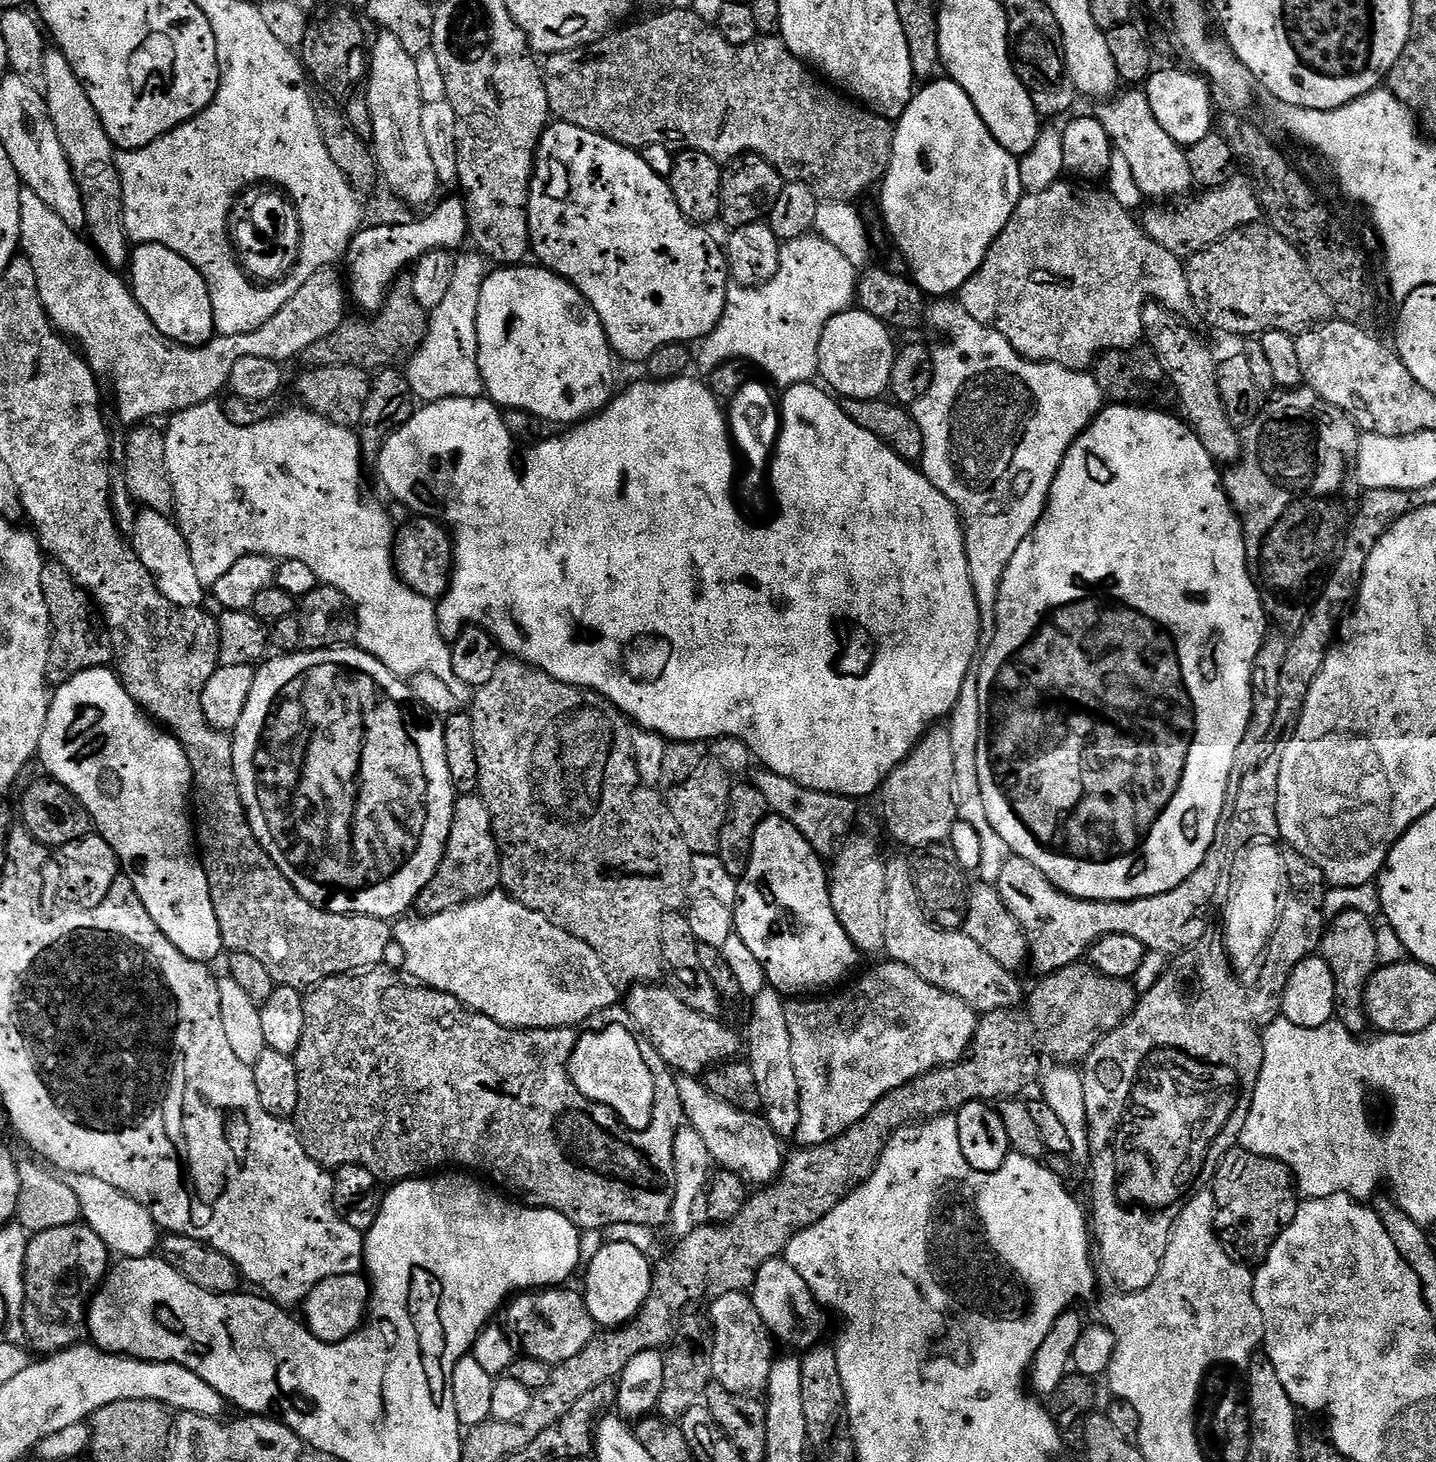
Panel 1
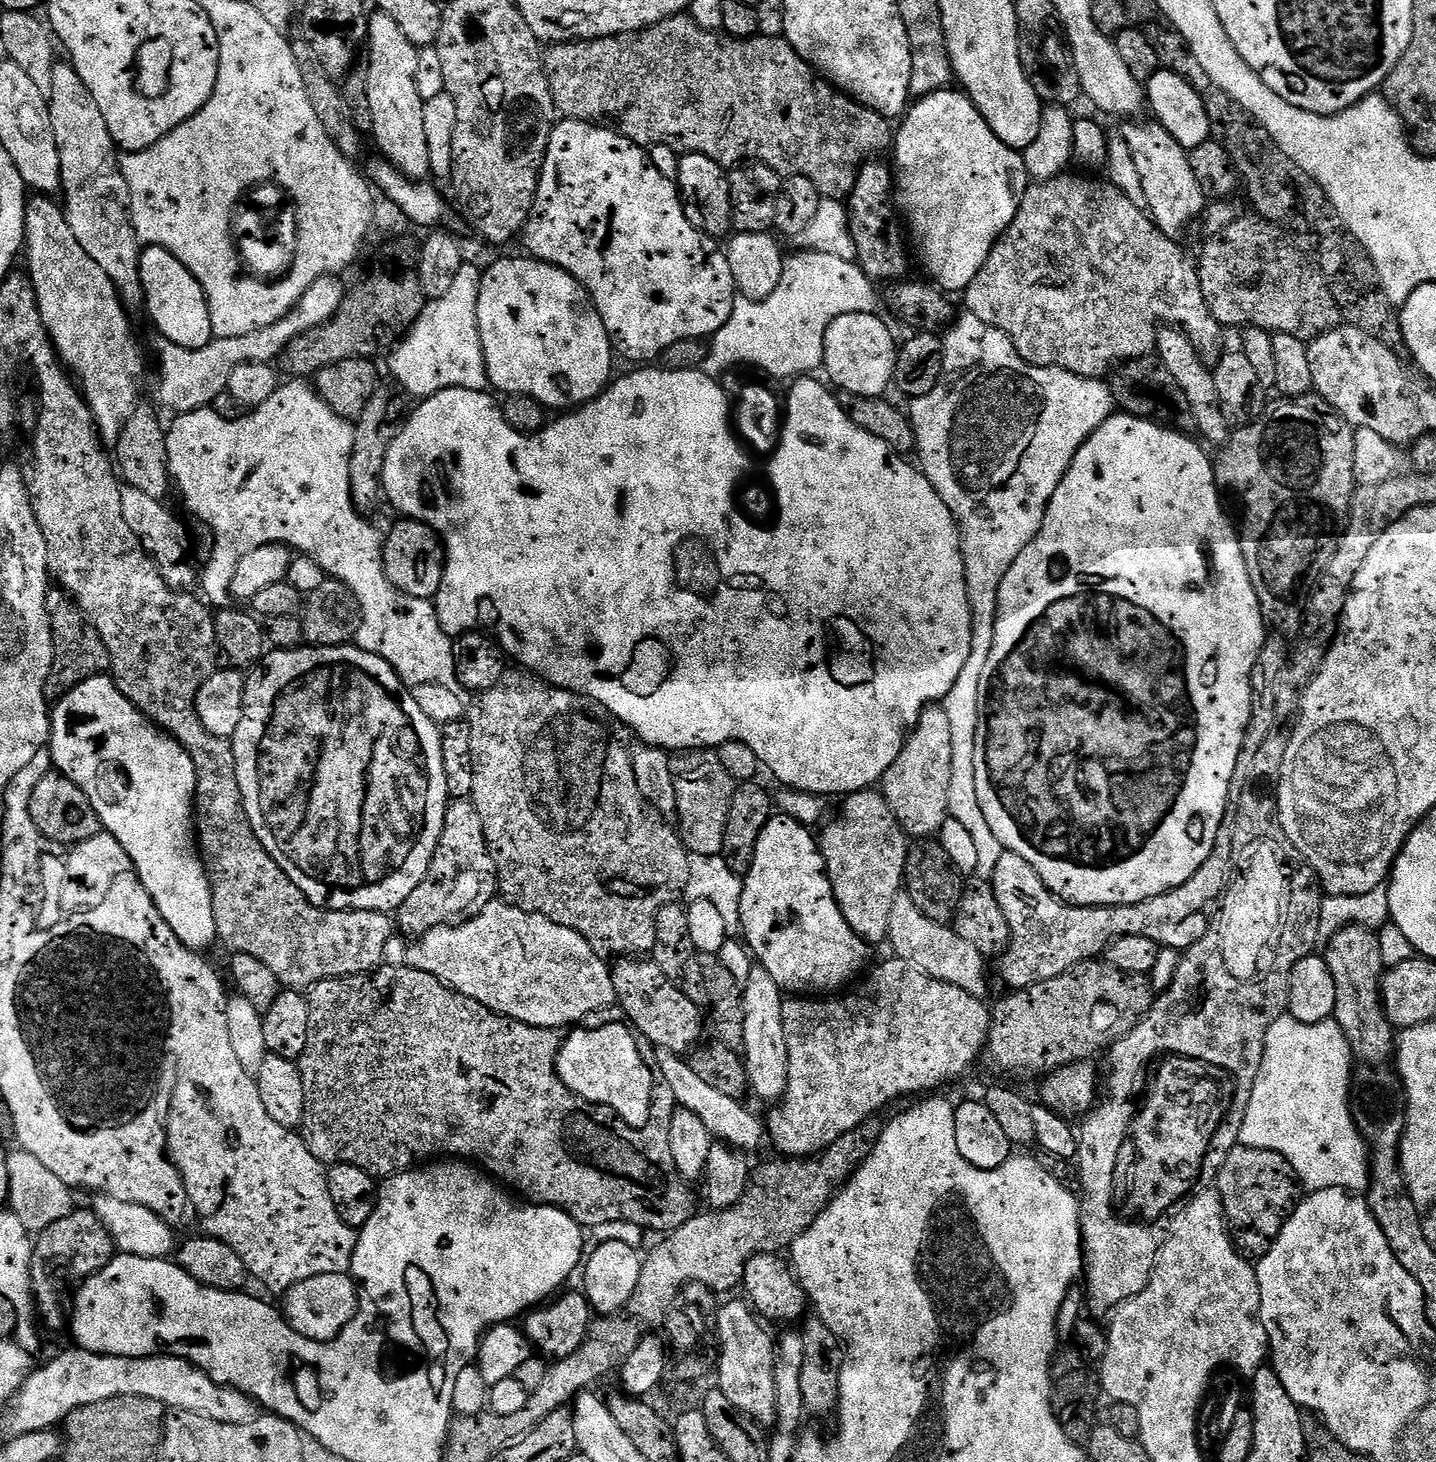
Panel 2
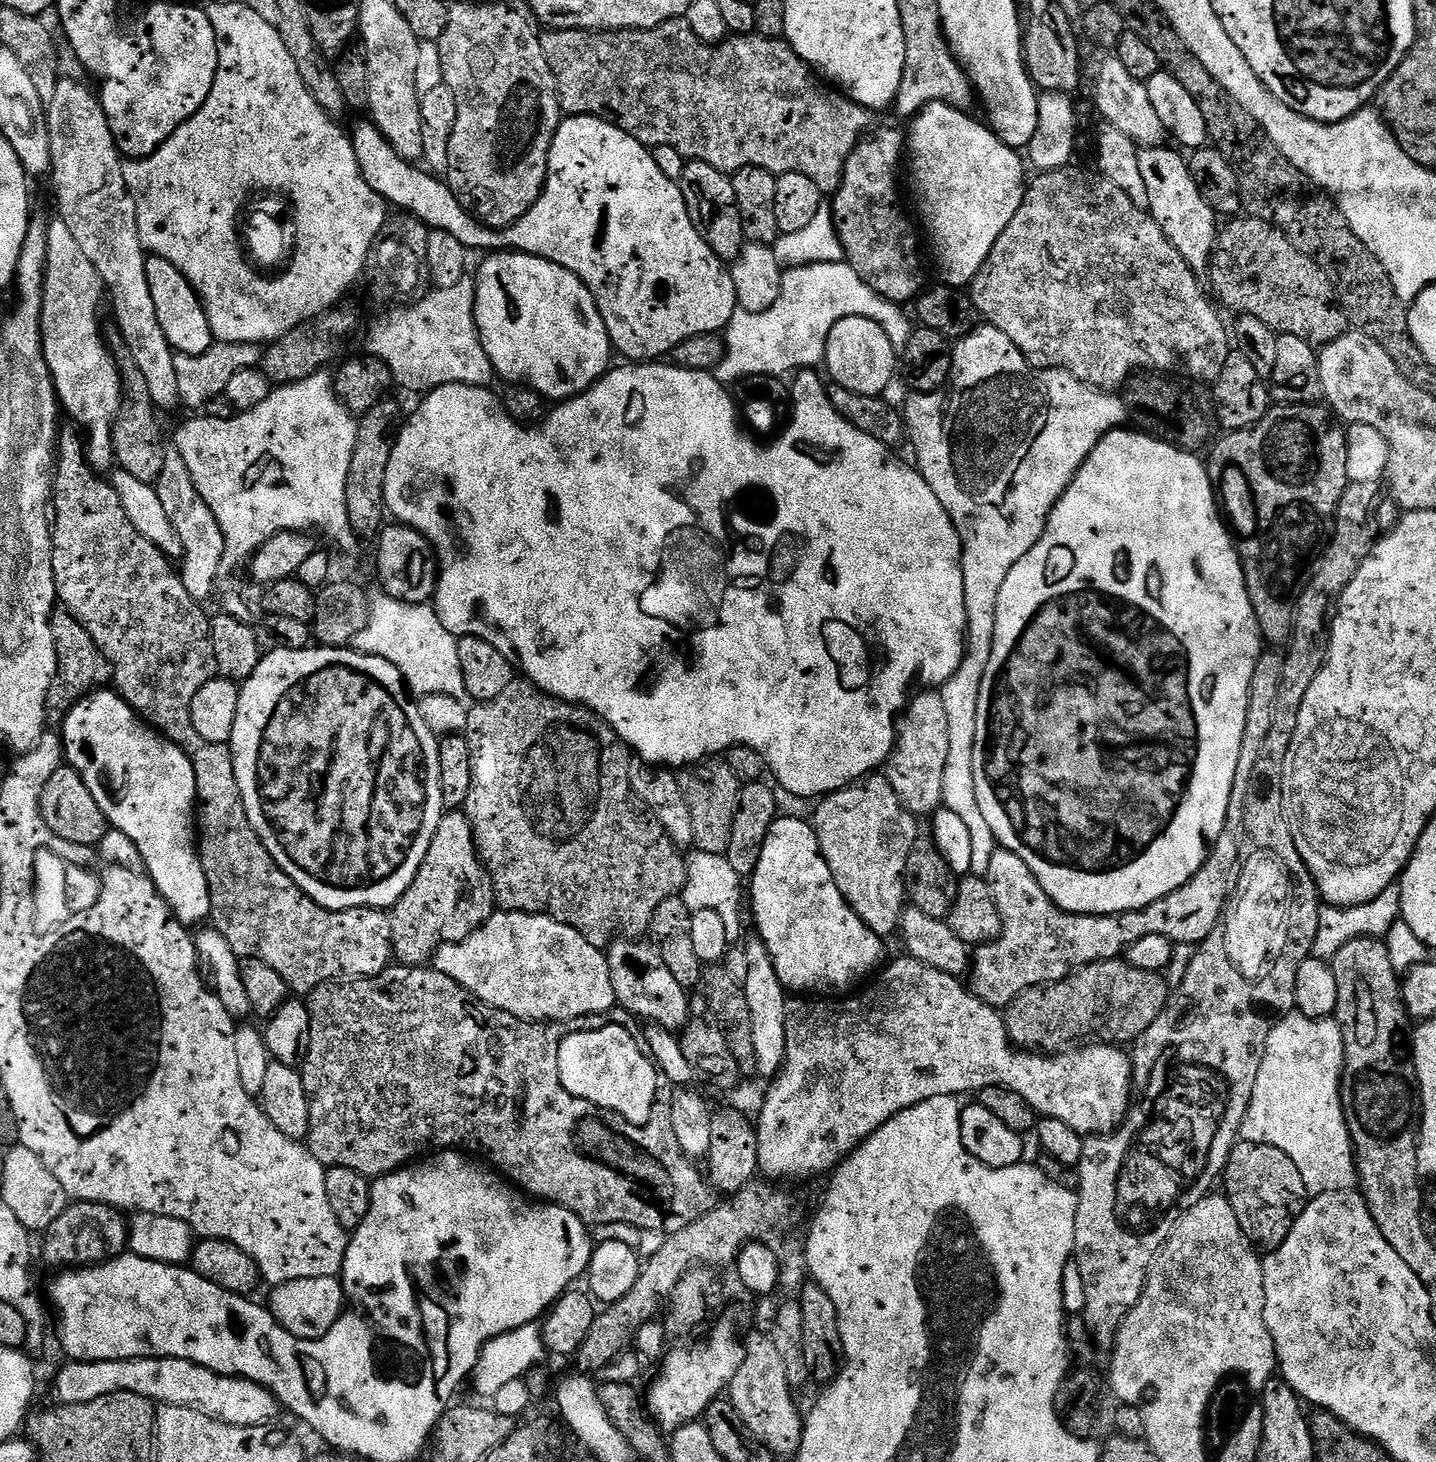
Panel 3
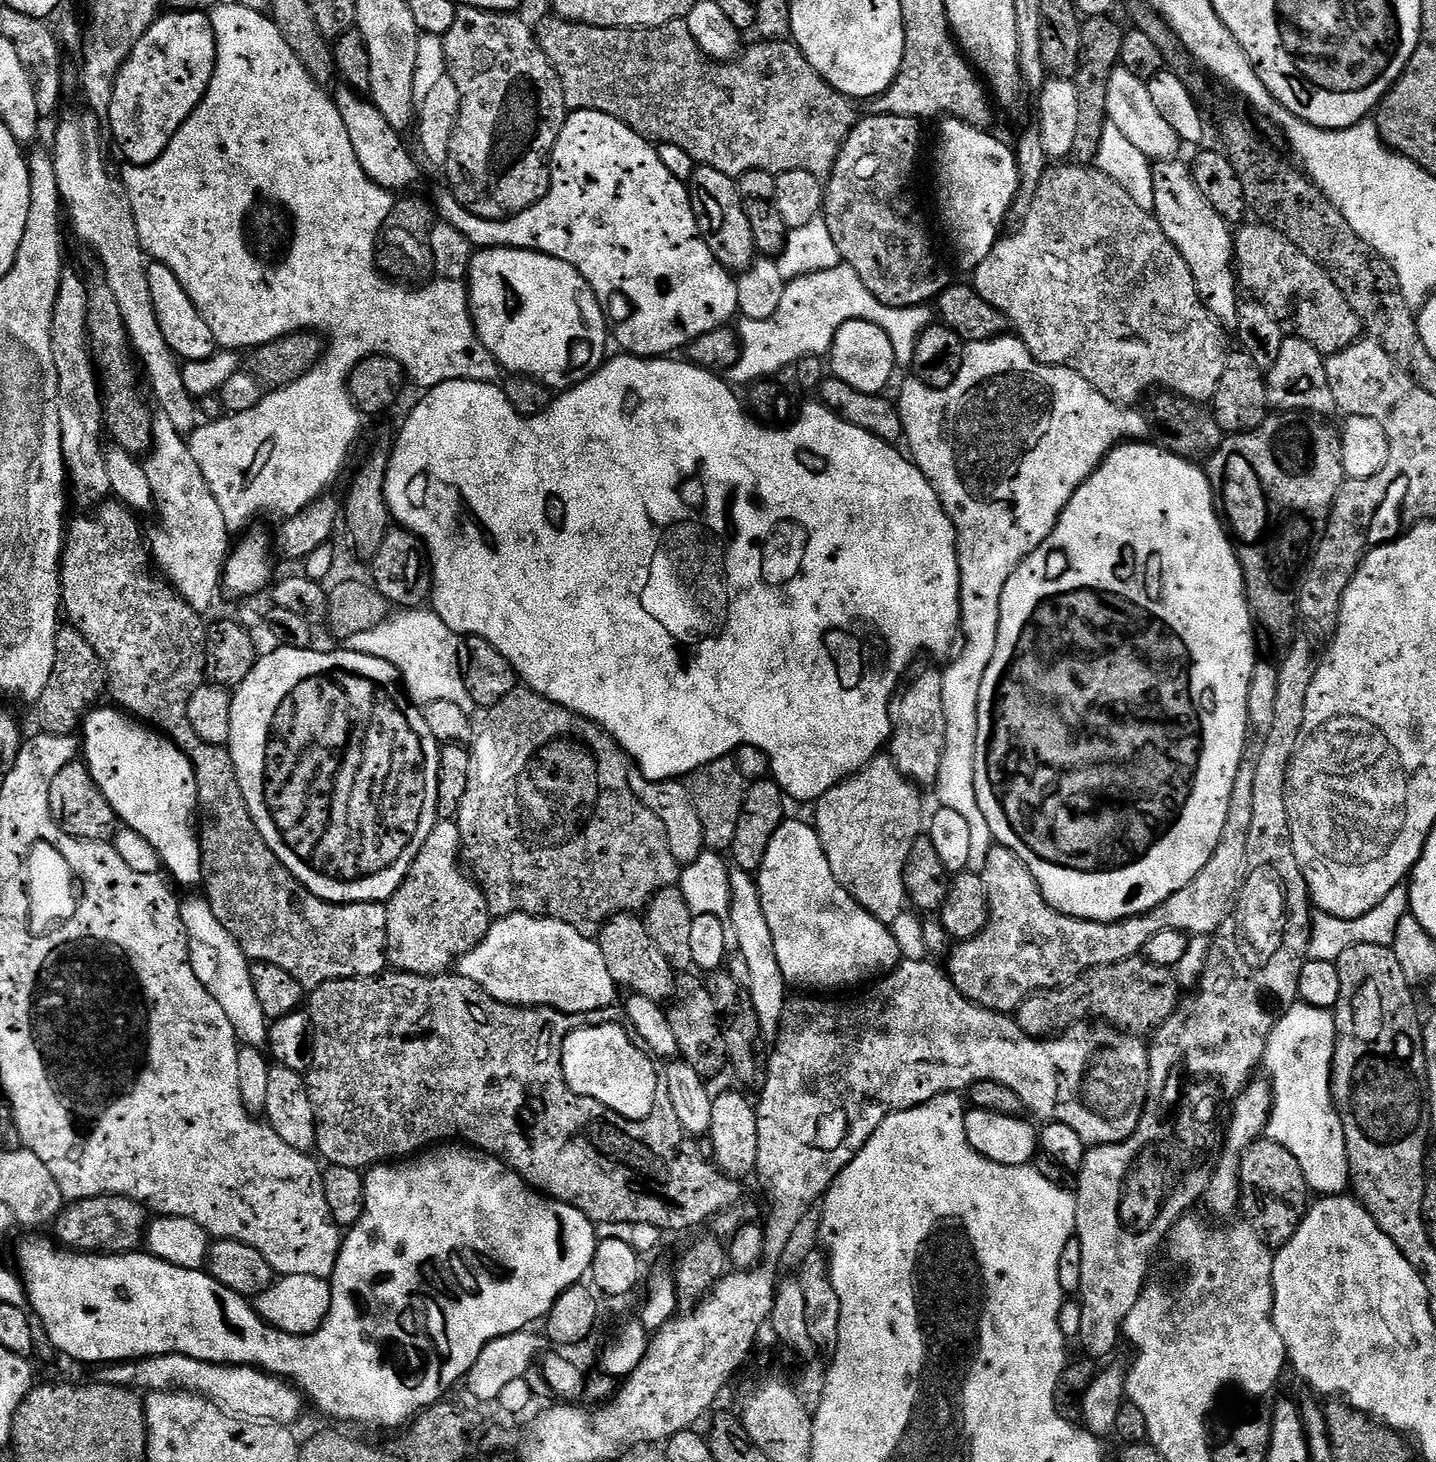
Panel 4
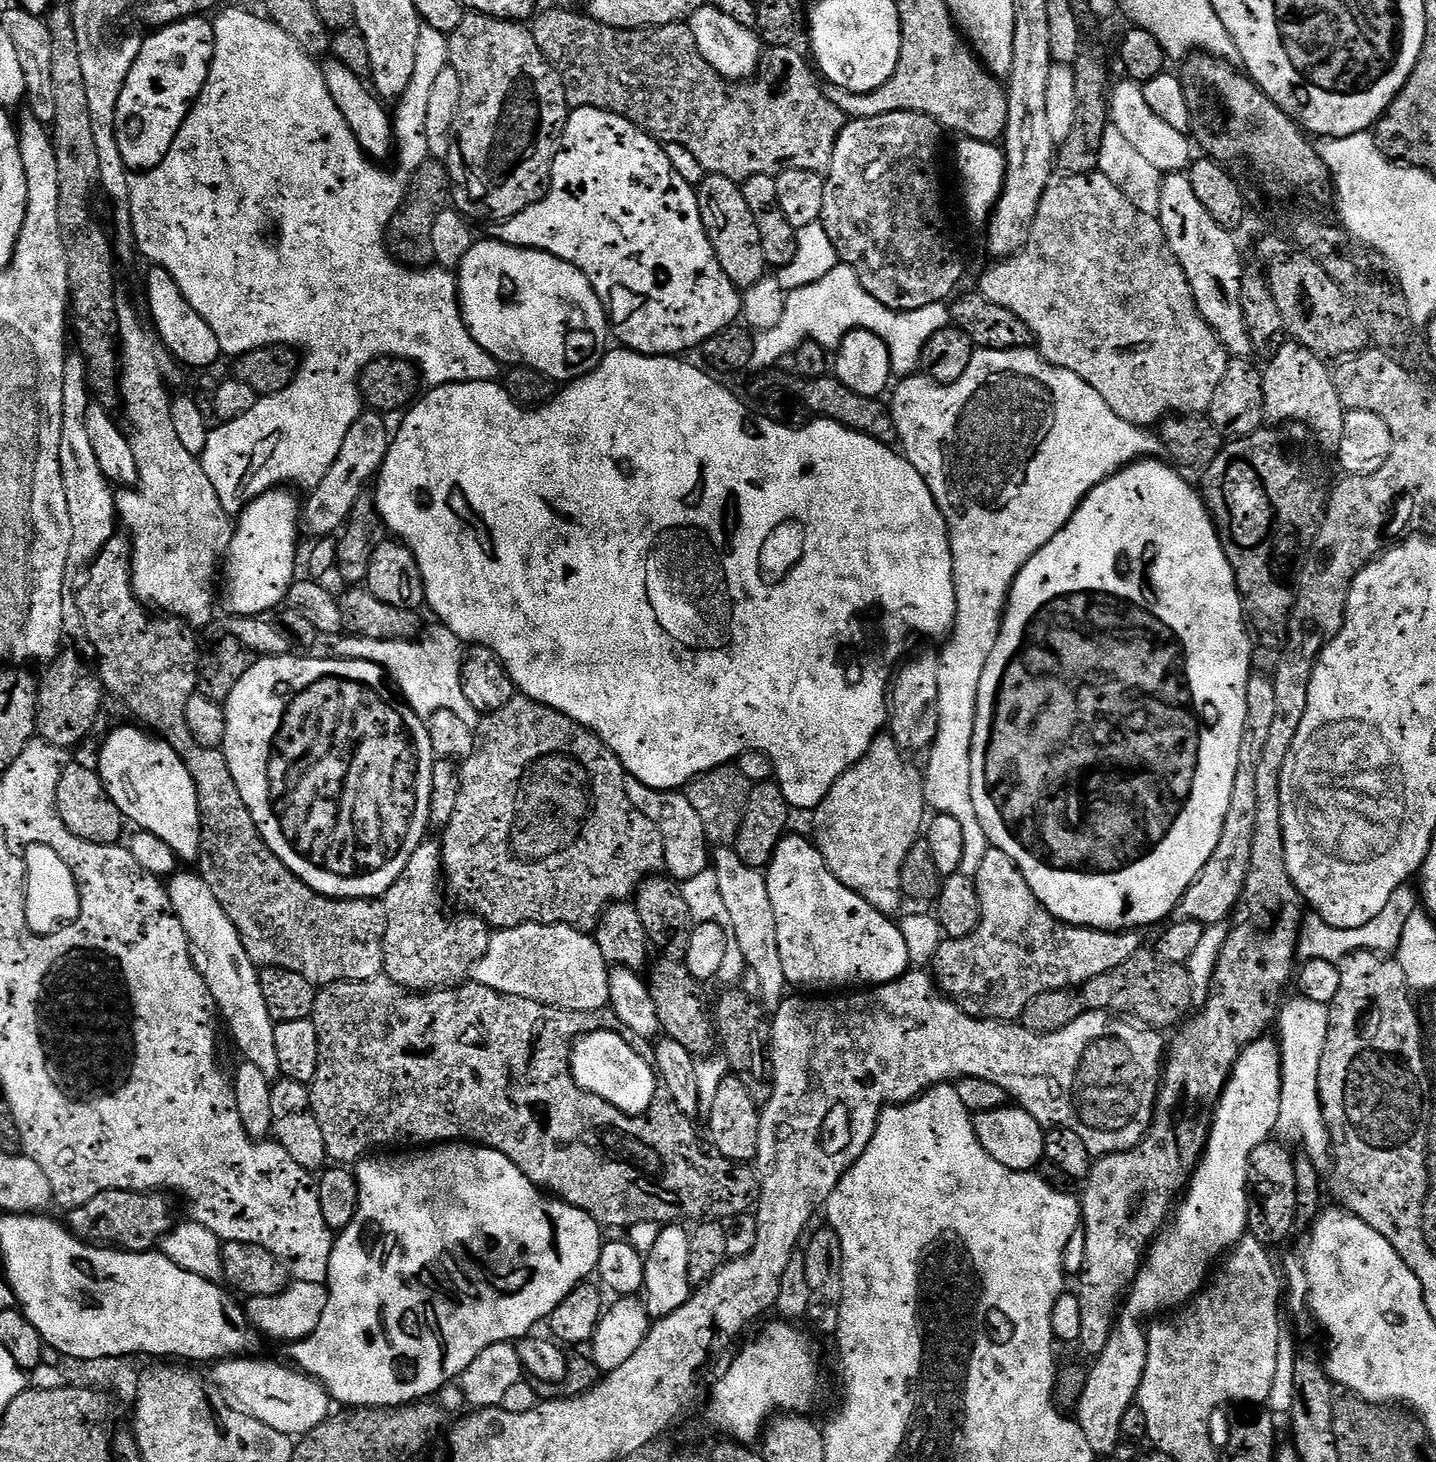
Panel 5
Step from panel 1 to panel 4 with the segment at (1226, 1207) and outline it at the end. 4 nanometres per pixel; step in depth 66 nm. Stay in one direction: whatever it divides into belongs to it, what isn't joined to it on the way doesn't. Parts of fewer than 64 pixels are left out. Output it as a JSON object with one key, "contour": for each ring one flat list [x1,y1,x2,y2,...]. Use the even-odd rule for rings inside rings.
{"contour":[[1267,1138,1255,1140,1240,1155,1240,1202,1239,1211,1244,1211,1243,1223,1254,1229,1268,1244,1269,1248,1279,1250,1298,1230,1304,1221,1304,1213,1310,1207,1310,1189,1298,1166,1298,1158,1278,1146,1278,1142]]}

